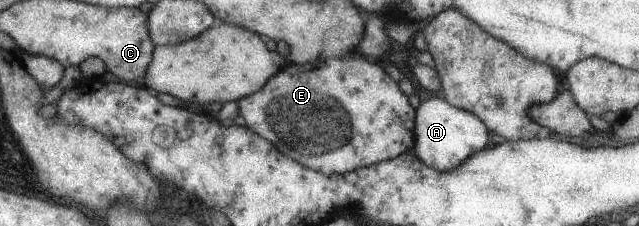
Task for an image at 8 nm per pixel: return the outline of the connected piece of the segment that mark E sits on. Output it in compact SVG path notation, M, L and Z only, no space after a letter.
M349 54L346 57L335 57L326 59L308 60L303 64L286 63L282 66L257 92L251 93L241 100L236 100L238 104L238 113L244 119L246 127L254 133L258 133L260 137L266 137L266 141L274 141L274 145L278 145L278 153L286 153L286 157L300 163L308 169L318 171L318 173L326 173L329 175L342 175L342 173L350 173L358 167L366 167L372 163L380 163L386 159L394 159L396 155L402 153L412 153L414 140L416 139L416 130L414 129L414 109L410 107L408 99L402 95L402 91L398 89L396 81L392 79L390 83L390 75L378 64L369 63L363 56Z

